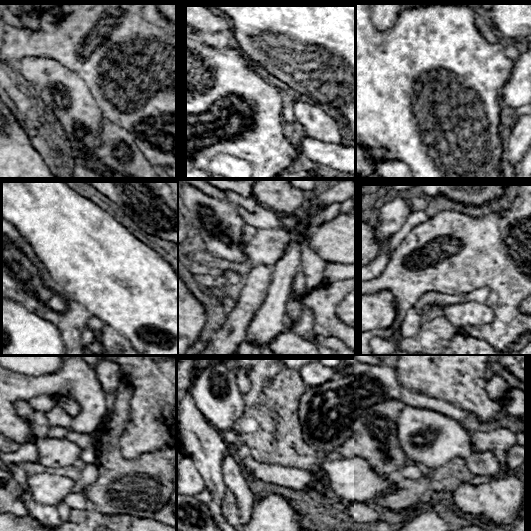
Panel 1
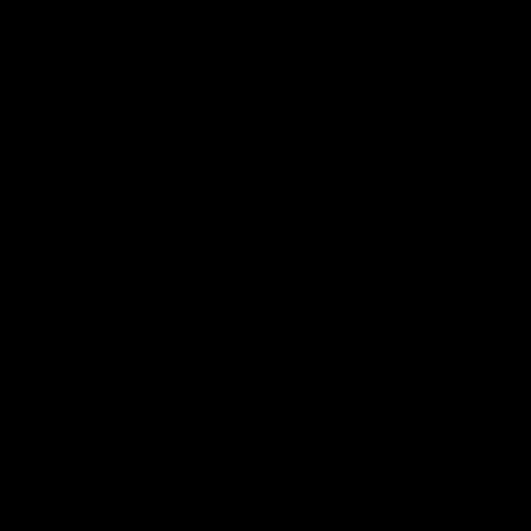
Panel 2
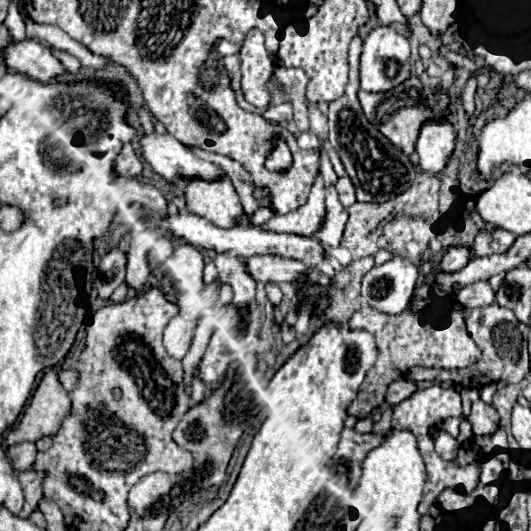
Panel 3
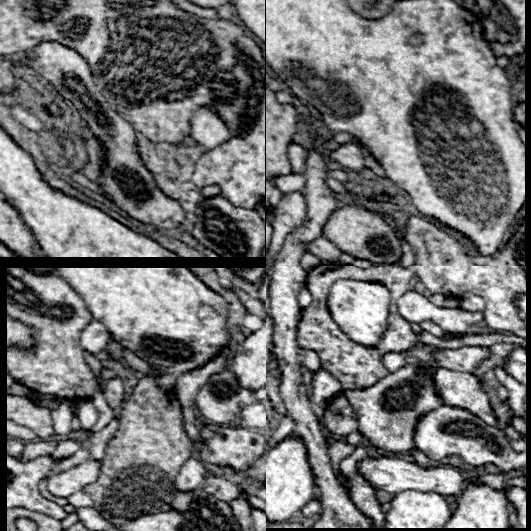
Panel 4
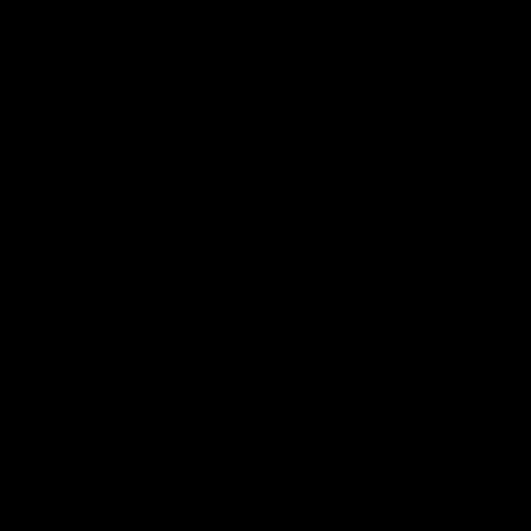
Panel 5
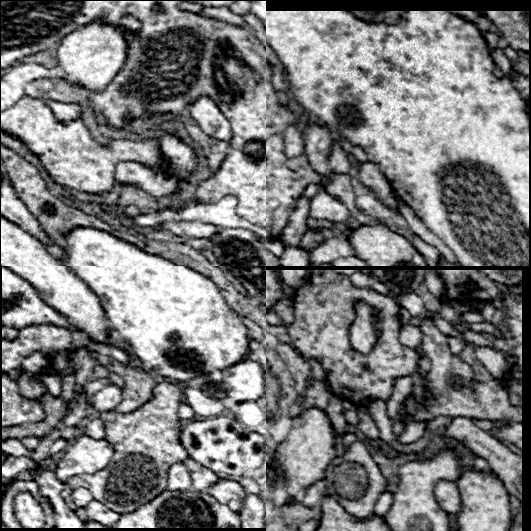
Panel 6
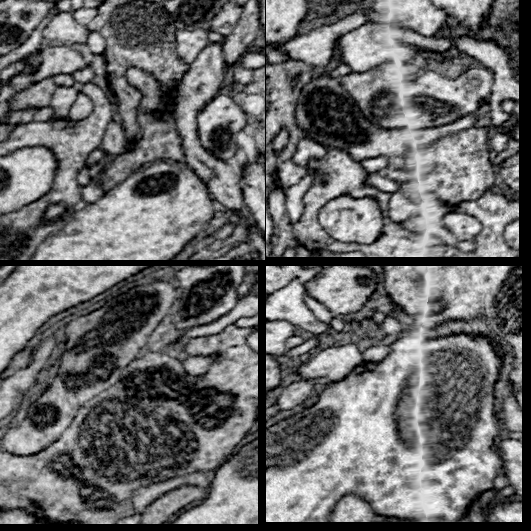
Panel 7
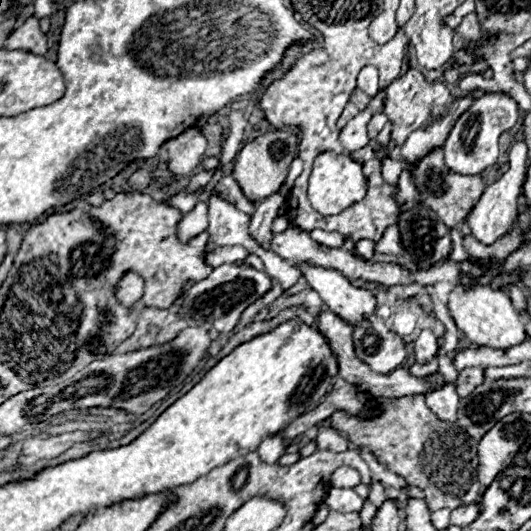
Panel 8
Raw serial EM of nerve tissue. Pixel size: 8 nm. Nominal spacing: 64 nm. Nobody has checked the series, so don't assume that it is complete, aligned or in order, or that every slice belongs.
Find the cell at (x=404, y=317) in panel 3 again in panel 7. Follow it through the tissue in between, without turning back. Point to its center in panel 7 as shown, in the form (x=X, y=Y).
(x=161, y=137)

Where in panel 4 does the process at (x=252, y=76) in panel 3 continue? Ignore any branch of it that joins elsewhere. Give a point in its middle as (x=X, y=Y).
(x=469, y=302)

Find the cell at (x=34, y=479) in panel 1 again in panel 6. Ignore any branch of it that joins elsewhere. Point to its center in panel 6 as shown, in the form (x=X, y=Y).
(x=90, y=455)

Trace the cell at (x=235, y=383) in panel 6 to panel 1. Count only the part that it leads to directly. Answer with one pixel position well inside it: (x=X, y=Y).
(x=270, y=321)

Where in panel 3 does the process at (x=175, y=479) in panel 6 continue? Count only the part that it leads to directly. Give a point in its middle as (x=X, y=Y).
(x=472, y=294)

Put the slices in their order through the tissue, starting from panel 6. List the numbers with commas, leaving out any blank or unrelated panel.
6, 4, 8, 7, 1, 3

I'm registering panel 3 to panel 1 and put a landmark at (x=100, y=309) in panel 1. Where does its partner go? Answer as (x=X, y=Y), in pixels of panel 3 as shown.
(x=341, y=418)

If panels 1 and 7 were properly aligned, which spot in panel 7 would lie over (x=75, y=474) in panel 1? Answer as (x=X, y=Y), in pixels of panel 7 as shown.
(x=84, y=42)

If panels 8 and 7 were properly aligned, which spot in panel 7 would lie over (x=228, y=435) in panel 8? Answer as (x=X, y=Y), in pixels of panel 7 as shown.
(x=93, y=234)

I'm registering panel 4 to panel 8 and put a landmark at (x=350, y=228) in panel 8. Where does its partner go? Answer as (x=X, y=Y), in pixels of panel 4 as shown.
(x=322, y=334)

